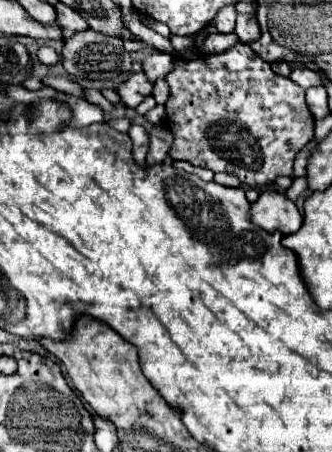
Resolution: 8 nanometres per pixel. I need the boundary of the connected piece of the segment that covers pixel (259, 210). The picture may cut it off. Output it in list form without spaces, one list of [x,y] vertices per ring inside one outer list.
[[[266,190],[252,204],[252,220],[268,232],[294,234],[302,226],[302,214],[296,204],[278,190]]]

